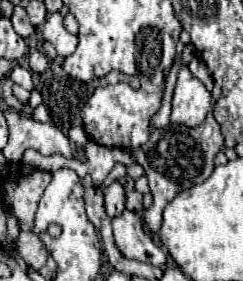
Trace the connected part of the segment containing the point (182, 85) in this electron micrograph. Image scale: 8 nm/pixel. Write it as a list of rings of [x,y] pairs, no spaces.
[[[187,66],[179,70],[179,78],[173,94],[173,110],[171,120],[185,126],[203,124],[207,112],[213,106],[213,96],[205,88],[205,84],[195,78]]]

